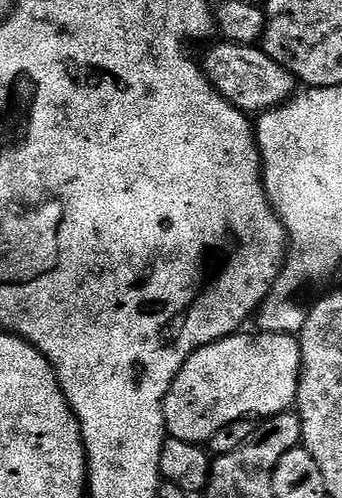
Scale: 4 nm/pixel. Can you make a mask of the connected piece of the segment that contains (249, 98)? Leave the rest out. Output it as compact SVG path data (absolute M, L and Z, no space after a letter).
M223 40L217 41L217 43L217 46L210 47L205 52L204 58L202 57L202 69L211 86L234 108L238 108L249 116L259 116L276 106L284 105L297 93L296 77L290 72L286 72L286 68L282 68L282 64L270 60L270 56L266 56L266 52L259 45L239 46Z

